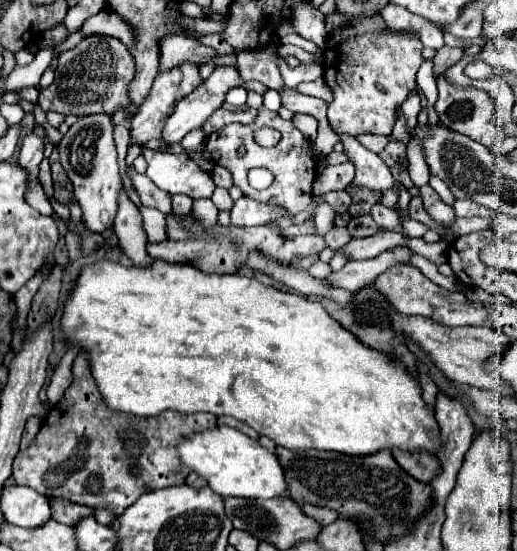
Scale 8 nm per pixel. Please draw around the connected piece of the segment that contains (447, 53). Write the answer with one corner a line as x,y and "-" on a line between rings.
450,46
440,48
436,52
436,56
434,56
434,76
444,74
444,70
450,68
450,66
454,66
462,56
464,56
462,48
450,48

